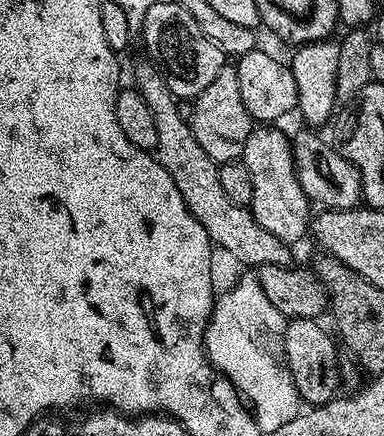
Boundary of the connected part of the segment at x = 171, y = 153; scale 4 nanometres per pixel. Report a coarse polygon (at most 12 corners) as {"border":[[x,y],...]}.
{"border":[[150,60],[138,90],[154,153],[212,243],[247,268],[291,266],[292,247],[221,189],[219,166],[181,120]]}

